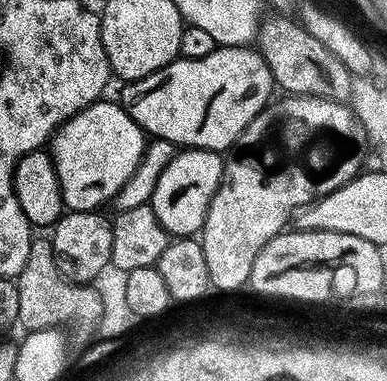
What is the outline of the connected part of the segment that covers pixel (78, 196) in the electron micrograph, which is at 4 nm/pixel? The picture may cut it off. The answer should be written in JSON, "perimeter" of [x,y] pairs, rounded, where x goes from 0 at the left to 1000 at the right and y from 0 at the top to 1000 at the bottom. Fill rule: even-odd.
{"perimeter":[[[261,260],[207,286],[134,352],[129,399],[168,551],[256,551],[266,528],[287,530],[372,404],[377,354],[307,270],[279,262]]]}

